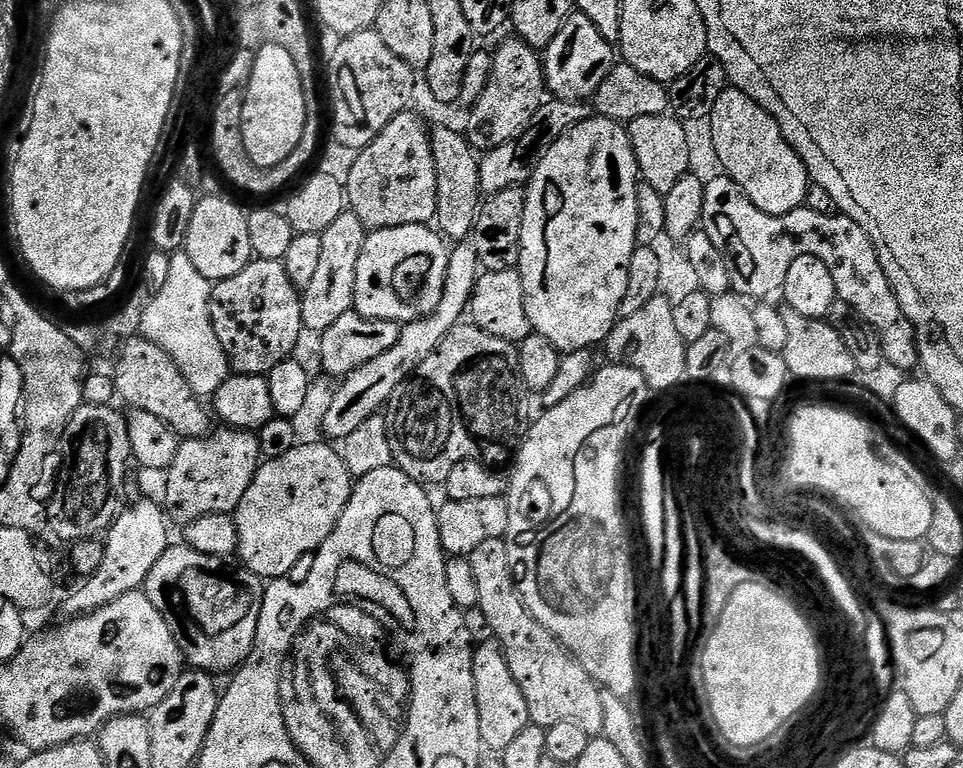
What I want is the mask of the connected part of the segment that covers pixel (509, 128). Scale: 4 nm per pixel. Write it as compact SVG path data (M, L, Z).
M511 39L492 52L490 82L469 111L472 113L468 116L466 135L472 147L481 153L489 152L492 148L502 146L502 142L510 142L521 136L530 127L534 114L546 99L541 53L531 48L525 40Z

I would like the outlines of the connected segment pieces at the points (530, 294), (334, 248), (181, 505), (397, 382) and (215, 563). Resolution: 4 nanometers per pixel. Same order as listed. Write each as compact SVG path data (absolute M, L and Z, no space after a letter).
M596 116L591 120L575 124L538 162L532 179L526 185L526 214L522 218L522 246L518 271L522 278L522 290L526 294L526 314L530 317L530 326L535 335L546 338L561 354L583 352L595 349L595 344L603 345L607 341L610 330L616 325L622 306L622 298L626 295L626 278L630 270L630 258L638 247L636 227L638 226L638 194L636 186L641 179L640 167L636 164L636 155L628 137L628 129L617 120L608 120L604 116Z
M350 210L338 214L330 226L320 233L322 238L322 255L318 258L318 271L314 274L310 286L302 289L300 305L302 306L302 322L305 328L324 332L342 314L353 311L354 308L354 282L358 274L358 257L362 255L362 246L366 229L362 218Z
M227 426L217 429L217 432L216 429L209 431L207 436L184 440L174 454L174 462L166 470L166 512L180 526L210 514L235 513L238 502L242 502L242 494L250 490L250 482L262 463L260 438L255 431Z
M471 242L457 243L449 251L446 286L442 290L442 302L438 302L438 308L425 320L415 320L412 324L403 325L398 342L394 342L394 346L390 346L386 354L378 354L378 358L366 362L366 366L354 370L339 381L334 402L331 403L324 422L323 435L329 441L345 441L362 422L377 415L387 405L394 390L406 383L418 370L418 366L422 366L422 362L426 362L426 358L434 354L438 342L442 342L449 330L465 319L472 303L472 291L481 271L478 254Z
M183 542L173 543L158 558L142 589L166 618L185 661L201 672L231 673L239 669L254 646L266 584L243 564L232 562L202 554Z

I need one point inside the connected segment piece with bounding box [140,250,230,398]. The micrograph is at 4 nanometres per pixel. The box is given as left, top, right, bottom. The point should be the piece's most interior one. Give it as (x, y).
(178, 320)

